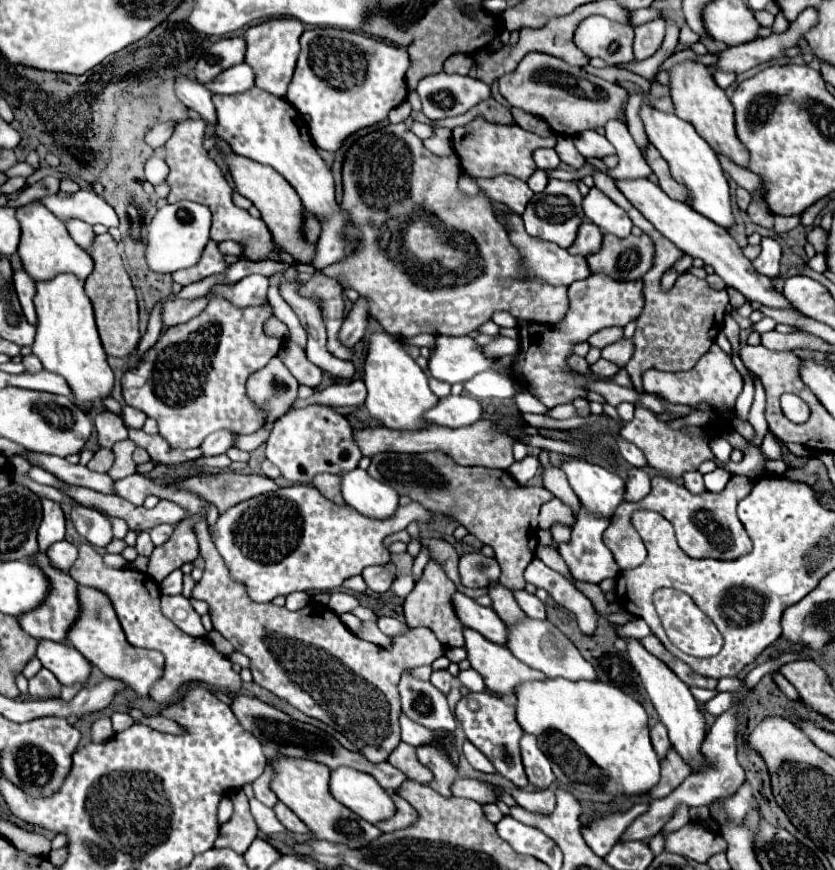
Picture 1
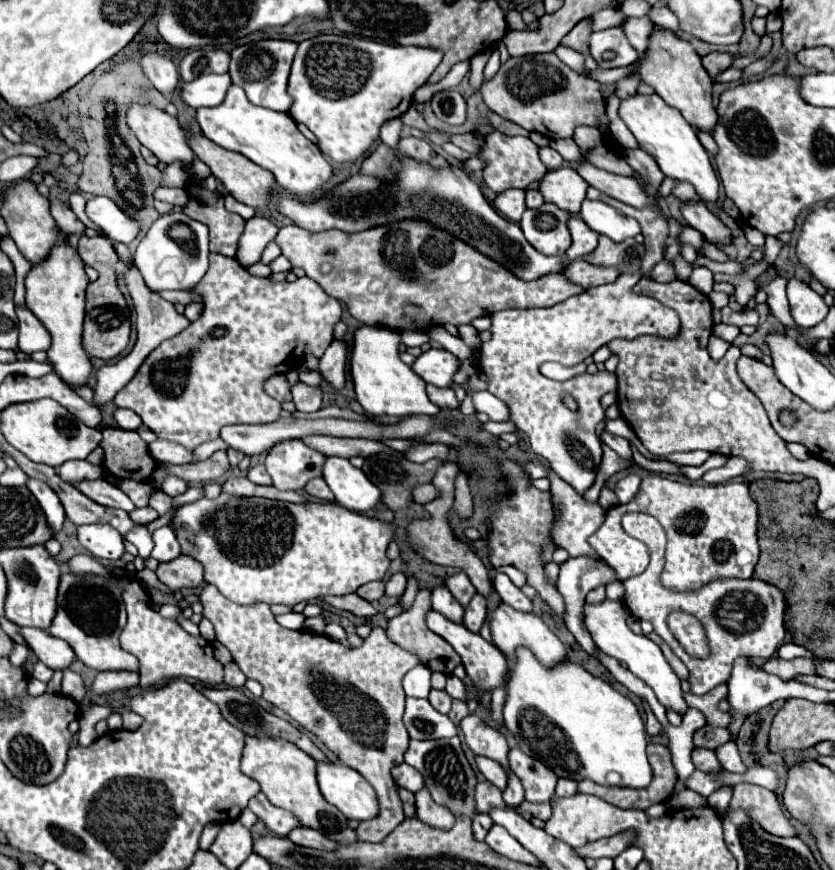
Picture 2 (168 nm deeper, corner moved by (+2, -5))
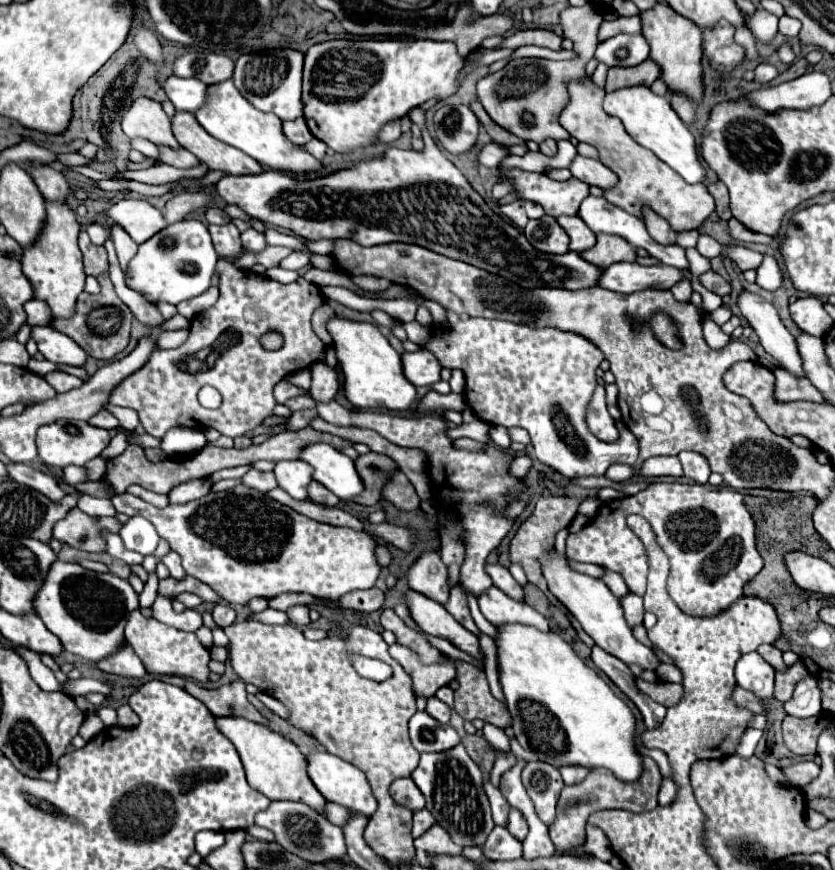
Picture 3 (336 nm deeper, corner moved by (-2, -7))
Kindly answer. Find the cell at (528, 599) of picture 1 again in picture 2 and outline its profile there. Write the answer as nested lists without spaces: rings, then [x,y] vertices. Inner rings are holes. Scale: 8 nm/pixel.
[[[498,574],[494,578],[494,586],[502,598],[502,602],[514,606],[516,610],[522,610],[522,612],[532,612],[532,600],[512,584],[512,580],[506,576],[506,574]]]

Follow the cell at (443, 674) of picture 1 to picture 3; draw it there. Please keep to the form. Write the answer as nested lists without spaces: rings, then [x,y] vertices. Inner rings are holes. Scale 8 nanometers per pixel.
[[[430,696],[426,712],[430,712],[430,716],[434,716],[442,724],[448,724],[448,720],[450,720],[450,706],[444,704],[442,700],[438,700],[436,696]]]

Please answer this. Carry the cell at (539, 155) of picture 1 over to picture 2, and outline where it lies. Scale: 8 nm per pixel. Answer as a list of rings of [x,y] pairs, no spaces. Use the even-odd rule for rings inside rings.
[[[550,146],[540,148],[540,158],[542,158],[542,162],[546,162],[546,166],[548,166],[550,170],[562,166],[562,156],[560,156],[554,148],[550,148]]]

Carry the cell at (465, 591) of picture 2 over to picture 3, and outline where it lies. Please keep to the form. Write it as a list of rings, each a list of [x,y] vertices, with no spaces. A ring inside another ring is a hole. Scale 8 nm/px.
[[[460,582],[452,586],[452,592],[450,592],[450,600],[448,600],[448,604],[446,604],[446,610],[448,610],[466,630],[470,630],[472,634],[478,636],[480,630],[476,628],[476,624],[474,624],[474,620],[472,620],[472,616],[470,616],[468,596],[466,596],[464,588],[460,586]]]

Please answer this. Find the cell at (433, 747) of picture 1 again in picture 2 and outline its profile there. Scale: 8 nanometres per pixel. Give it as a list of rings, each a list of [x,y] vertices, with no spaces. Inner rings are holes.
[[[422,788],[416,794],[416,812],[418,812],[418,818],[422,818],[422,822],[432,828],[450,830],[454,826],[454,816],[450,814],[450,810],[446,810],[446,806],[438,806],[430,798],[430,792],[426,788]]]

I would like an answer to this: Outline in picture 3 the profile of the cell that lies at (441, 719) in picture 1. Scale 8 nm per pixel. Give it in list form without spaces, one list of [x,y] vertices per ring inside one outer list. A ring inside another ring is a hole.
[[[426,710],[410,718],[410,740],[418,752],[442,752],[460,742],[458,732],[448,724],[438,724]]]

